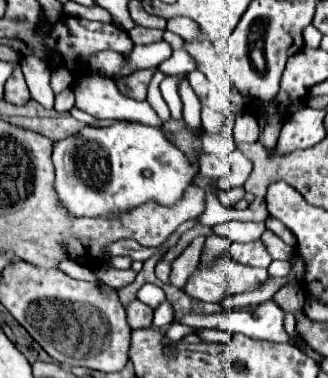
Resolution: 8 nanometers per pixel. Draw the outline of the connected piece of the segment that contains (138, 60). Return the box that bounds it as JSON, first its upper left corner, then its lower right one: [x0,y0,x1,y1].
[117,41,171,75]

